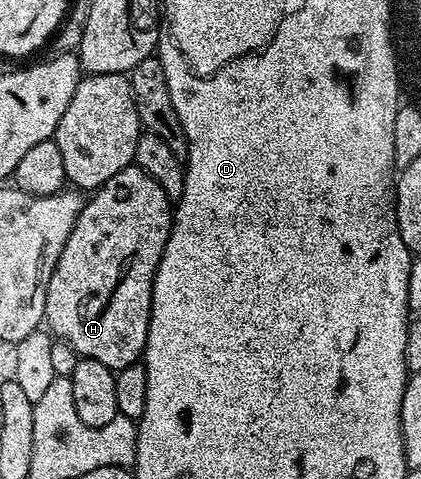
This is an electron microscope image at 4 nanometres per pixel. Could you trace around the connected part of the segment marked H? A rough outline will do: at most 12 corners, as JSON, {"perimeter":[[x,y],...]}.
{"perimeter":[[135,164],[92,191],[44,325],[114,372],[142,361],[173,227]]}

